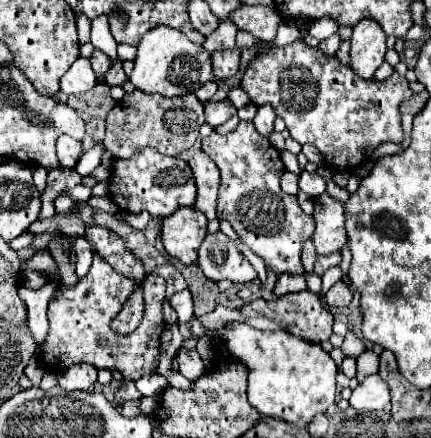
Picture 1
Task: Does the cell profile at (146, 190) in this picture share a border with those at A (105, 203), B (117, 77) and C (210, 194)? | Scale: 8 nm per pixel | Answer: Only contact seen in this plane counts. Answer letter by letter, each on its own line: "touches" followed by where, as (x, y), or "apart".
A: touches (114, 202)
B: apart
C: touches (194, 182)

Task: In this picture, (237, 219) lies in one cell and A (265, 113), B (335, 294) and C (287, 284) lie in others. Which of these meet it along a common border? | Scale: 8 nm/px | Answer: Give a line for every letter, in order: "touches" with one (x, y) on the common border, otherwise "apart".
A: touches (258, 131)
B: apart
C: touches (291, 273)

